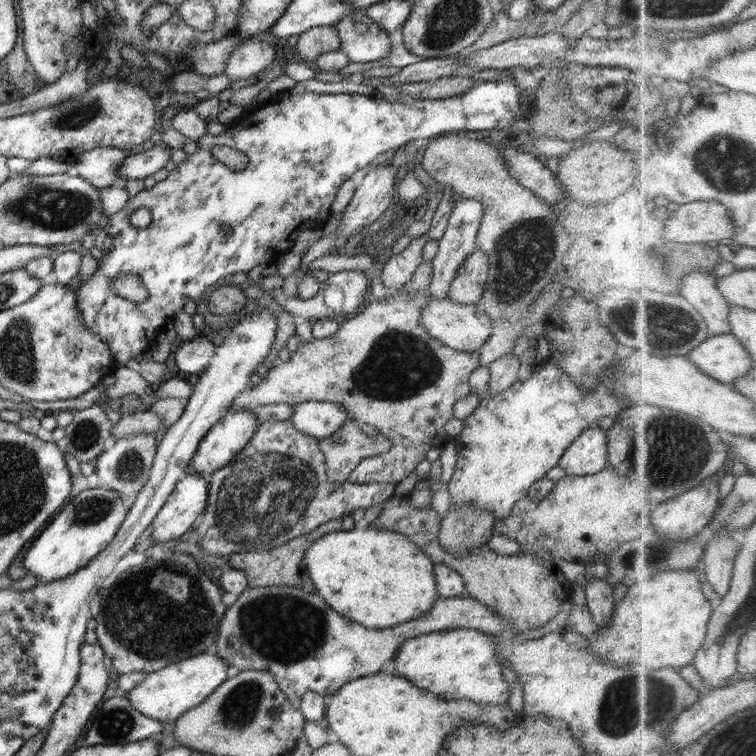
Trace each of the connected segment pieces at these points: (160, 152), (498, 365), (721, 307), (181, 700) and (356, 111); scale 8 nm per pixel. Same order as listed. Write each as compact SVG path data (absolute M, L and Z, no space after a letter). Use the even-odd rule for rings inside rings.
M167 143L155 145L152 149L145 152L128 155L117 168L117 176L127 180L145 179L152 176L166 166L168 160L171 159L170 151L166 149L170 147Z
M516 354L499 356L498 360L491 362L489 368L489 394L490 396L504 392L518 381L518 370L525 364L523 357Z
M694 271L684 276L681 294L706 317L711 335L733 333L729 300L717 285L718 277L711 272Z
M200 654L176 662L168 667L152 672L144 677L132 690L125 695L128 702L148 718L161 723L171 723L180 718L188 709L202 704L226 679L229 665L218 656Z
M500 80L498 82L484 82L483 84L476 84L471 90L461 95L454 95L452 98L440 98L434 100L420 100L418 98L404 97L402 100L390 103L381 95L365 96L364 94L317 94L316 92L302 92L302 94L287 94L280 102L268 102L261 104L255 111L243 113L242 116L233 124L229 125L228 130L220 136L212 136L212 134L204 134L202 138L196 141L198 151L194 154L187 154L186 159L182 160L179 164L175 164L175 169L168 173L168 176L158 182L150 190L142 190L142 193L136 194L130 198L130 202L124 206L122 210L114 213L106 220L106 224L102 229L96 231L95 246L100 249L102 256L97 259L98 268L94 274L88 278L81 280L81 286L76 290L77 294L77 307L83 320L83 325L88 328L90 333L100 337L102 342L110 347L111 355L113 356L113 364L117 367L124 366L129 360L139 358L146 350L149 350L154 339L159 336L161 328L165 322L171 320L175 314L178 314L184 308L186 298L198 300L202 297L208 286L216 284L220 278L224 278L235 272L248 273L254 266L258 264L270 264L273 267L276 265L279 257L283 256L288 250L292 248L297 236L303 230L323 228L327 219L332 215L332 203L338 194L340 186L348 180L354 172L362 170L364 166L372 164L372 160L376 156L380 156L386 150L398 149L406 145L410 140L418 140L423 138L439 137L448 133L465 134L467 132L480 132L480 130L508 130L510 126L515 123L516 119L526 118L522 113L519 98L522 91L516 87L514 80ZM213 146L230 146L234 150L244 152L249 158L249 163L246 169L238 172L230 170L224 163L220 163L210 153ZM138 208L147 208L150 210L151 222L147 228L134 228L130 223L130 216L134 214ZM225 228L231 228L230 233L225 237ZM122 275L138 275L148 291L148 298L144 302L130 302L122 298L119 294L113 291L111 280L117 276Z

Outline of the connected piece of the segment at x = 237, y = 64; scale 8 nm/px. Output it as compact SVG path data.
M246 40L230 54L224 74L238 84L247 83L256 75L262 74L275 58L275 44L270 46L260 40Z

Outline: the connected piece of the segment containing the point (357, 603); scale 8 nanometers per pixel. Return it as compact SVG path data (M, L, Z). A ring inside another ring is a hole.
M373 527L322 536L302 560L315 590L338 614L366 628L388 628L422 616L440 599L430 556L406 536Z

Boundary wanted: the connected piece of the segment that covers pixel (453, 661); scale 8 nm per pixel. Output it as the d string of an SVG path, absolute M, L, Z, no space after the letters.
M471 628L449 629L430 634L409 638L398 647L398 654L391 662L394 666L392 675L400 675L409 680L414 686L427 690L430 694L440 697L442 700L470 700L486 706L491 704L505 704L510 696L510 686L502 676L503 666L498 661L498 651L495 640L480 630Z

